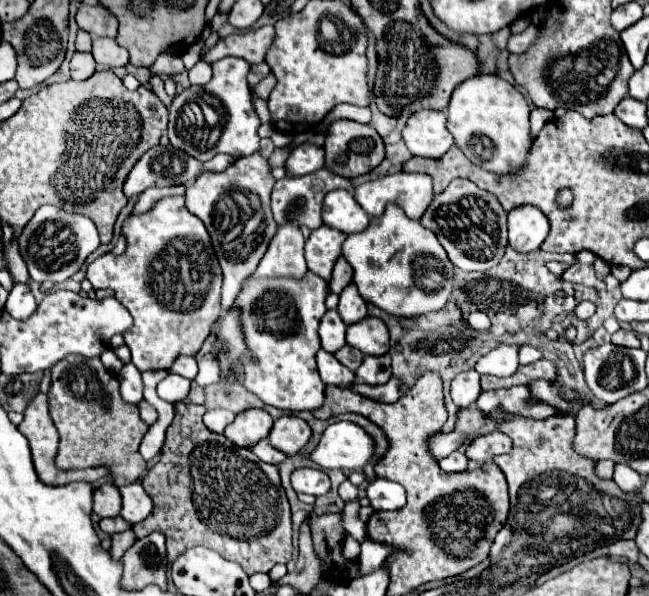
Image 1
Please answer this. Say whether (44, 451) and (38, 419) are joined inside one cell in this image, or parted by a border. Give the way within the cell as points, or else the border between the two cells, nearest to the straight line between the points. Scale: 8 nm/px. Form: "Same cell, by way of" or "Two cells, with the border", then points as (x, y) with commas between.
Same cell, by way of (35, 436)

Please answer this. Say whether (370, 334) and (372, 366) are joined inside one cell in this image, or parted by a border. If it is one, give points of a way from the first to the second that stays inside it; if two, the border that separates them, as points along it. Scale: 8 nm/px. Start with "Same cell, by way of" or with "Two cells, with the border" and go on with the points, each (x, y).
Two cells, with the border (364, 356), (379, 356), (388, 354)

